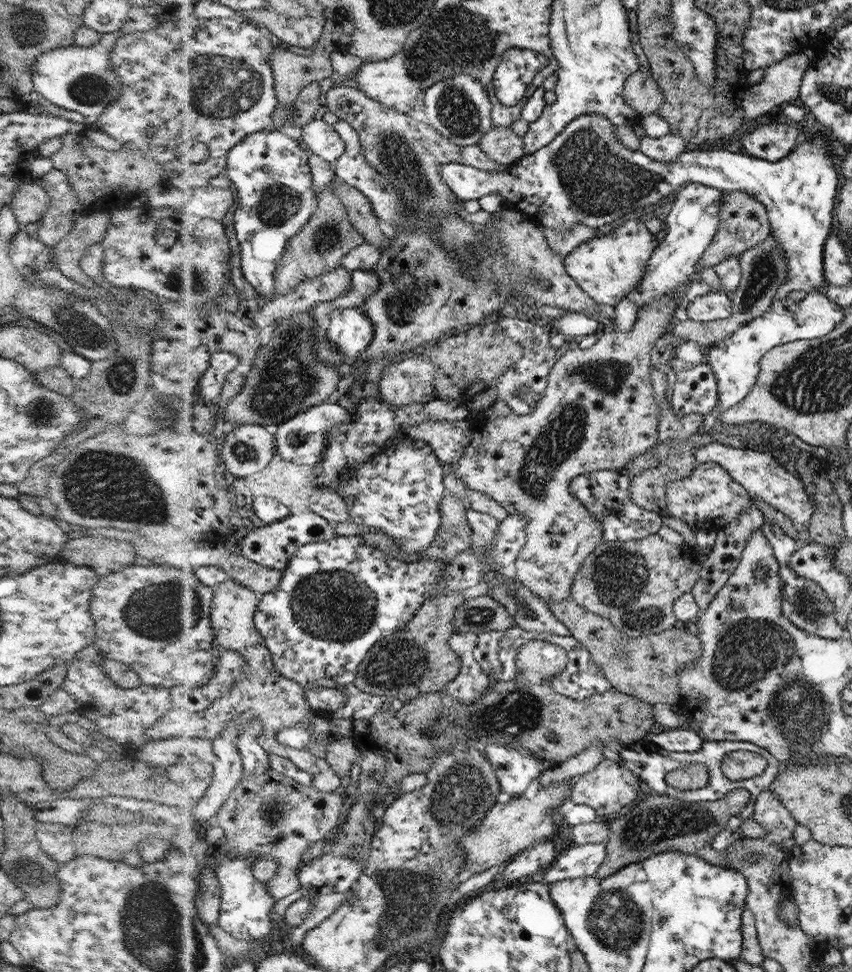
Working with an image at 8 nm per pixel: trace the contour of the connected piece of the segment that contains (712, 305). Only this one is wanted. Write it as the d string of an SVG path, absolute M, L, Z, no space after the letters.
M710 291L690 302L686 308L686 314L692 320L708 322L728 318L731 310L731 297L726 293Z

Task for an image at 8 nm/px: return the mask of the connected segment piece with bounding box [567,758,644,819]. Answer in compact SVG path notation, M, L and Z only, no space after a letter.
M603 758L590 772L579 775L579 779L571 784L571 788L568 803L592 807L601 819L606 819L608 815L618 812L626 804L634 802L638 791L644 786L642 780L620 762Z

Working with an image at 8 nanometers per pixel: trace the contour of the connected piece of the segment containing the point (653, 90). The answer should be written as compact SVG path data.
M651 71L635 72L625 84L626 105L630 106L639 116L645 117L659 113L665 103L665 94L659 84L652 79Z

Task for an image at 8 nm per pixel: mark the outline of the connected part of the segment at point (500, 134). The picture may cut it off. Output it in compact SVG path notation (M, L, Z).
M493 126L477 144L498 165L508 167L523 157L523 137L510 127Z

